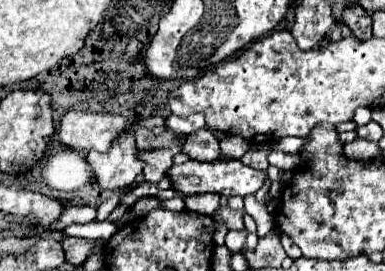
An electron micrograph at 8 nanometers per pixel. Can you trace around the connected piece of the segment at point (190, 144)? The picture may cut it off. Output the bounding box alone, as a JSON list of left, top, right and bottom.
[181,130,219,162]

